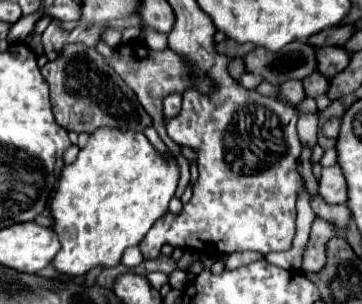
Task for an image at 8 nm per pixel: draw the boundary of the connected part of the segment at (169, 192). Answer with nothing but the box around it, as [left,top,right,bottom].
[51,127,179,275]

